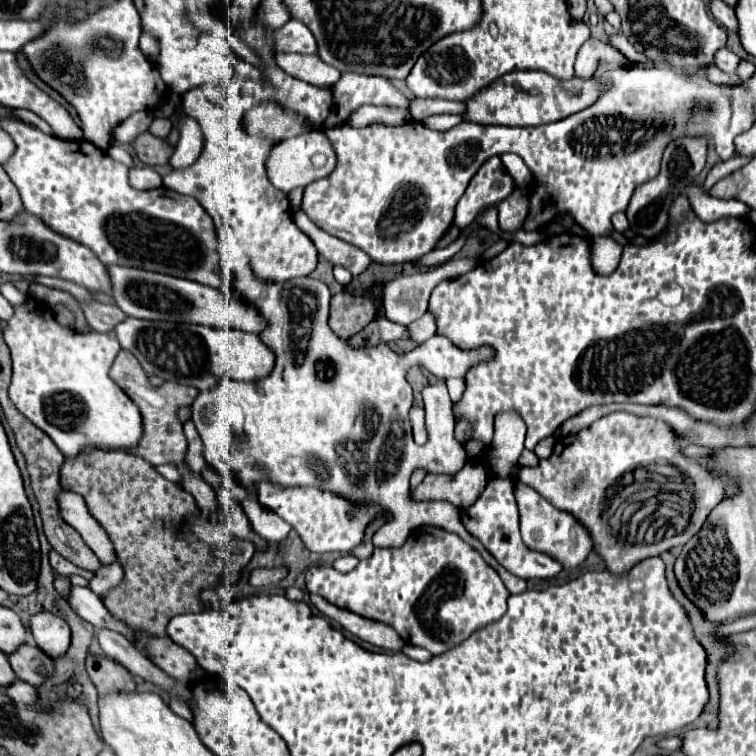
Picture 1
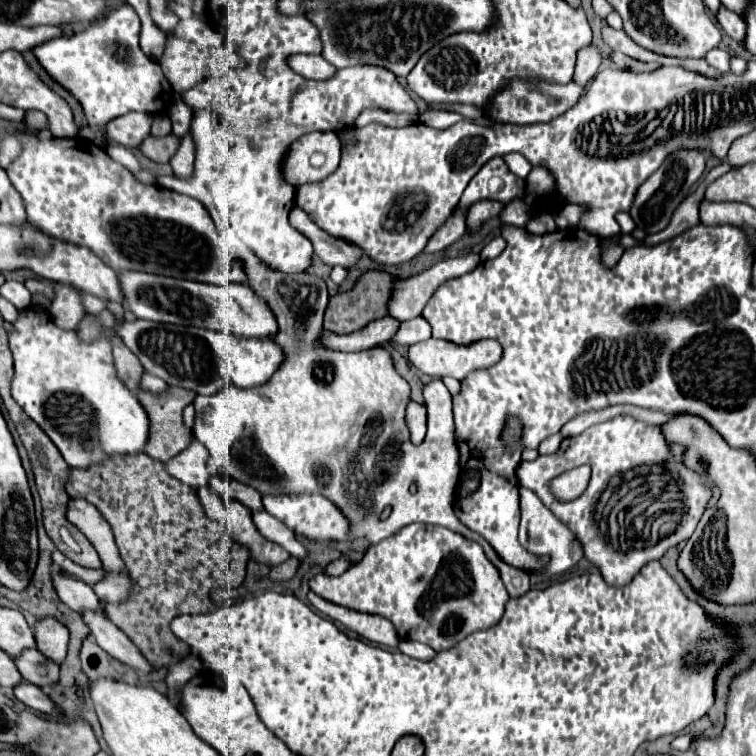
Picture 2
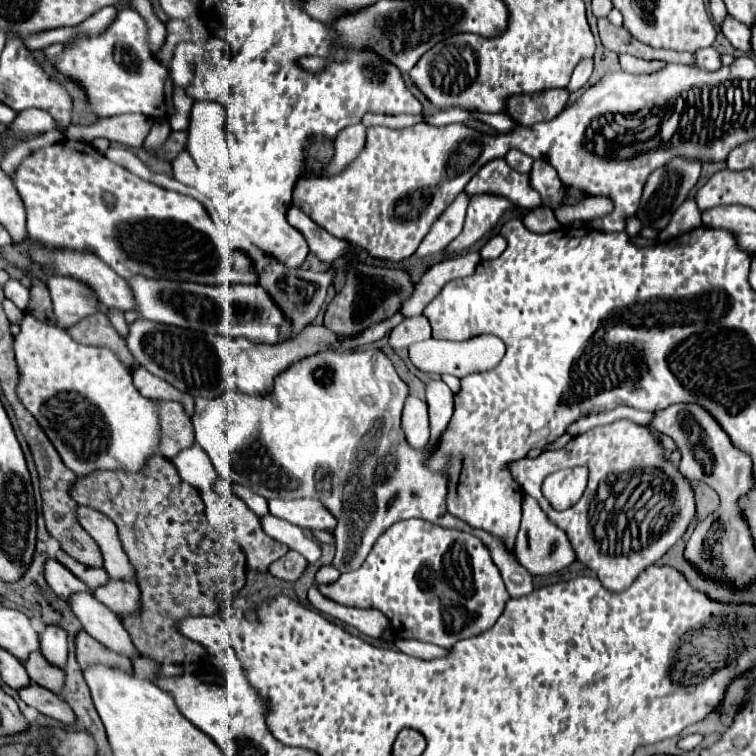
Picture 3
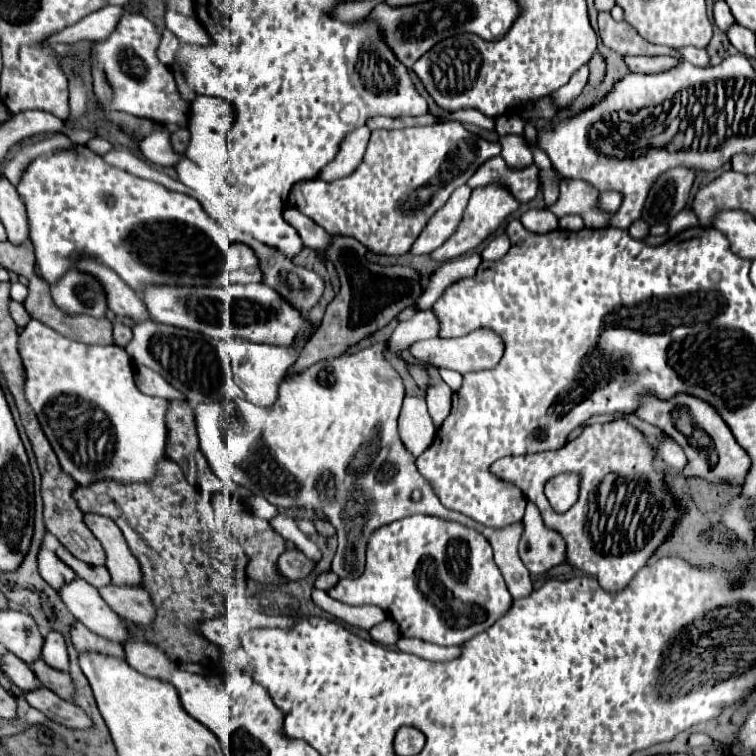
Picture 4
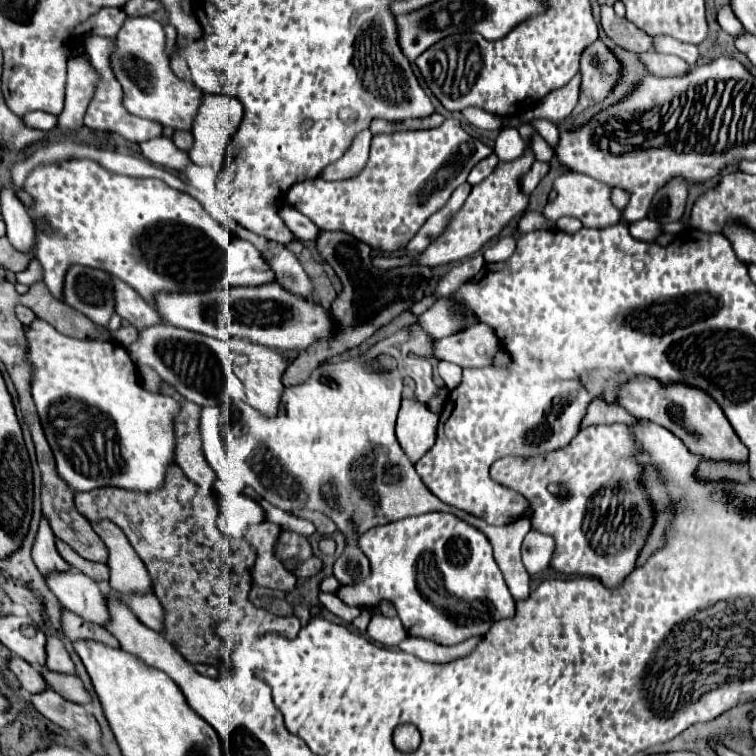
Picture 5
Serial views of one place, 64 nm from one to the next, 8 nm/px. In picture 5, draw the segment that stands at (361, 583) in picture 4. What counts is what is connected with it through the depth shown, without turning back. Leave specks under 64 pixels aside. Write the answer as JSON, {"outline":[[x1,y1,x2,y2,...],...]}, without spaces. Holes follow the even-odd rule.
{"outline":[[430,512,408,516,394,524,376,526,360,538,360,546,370,560,370,576,354,586,340,586,336,592,338,598,350,606,376,606,382,600,392,602,410,636,452,646,472,636,484,636,496,620,514,616,514,598,504,584,498,564,494,562,488,538,452,514]]}

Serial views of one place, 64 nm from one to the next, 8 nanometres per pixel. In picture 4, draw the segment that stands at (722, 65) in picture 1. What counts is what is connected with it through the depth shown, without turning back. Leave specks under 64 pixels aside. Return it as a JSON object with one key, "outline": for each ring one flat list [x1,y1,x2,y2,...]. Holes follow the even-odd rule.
{"outline":[[688,46,688,48,682,48,680,54,684,56,684,60,688,60,688,62,694,64,694,66,702,66,702,68,710,66,710,54,708,54,708,50]]}

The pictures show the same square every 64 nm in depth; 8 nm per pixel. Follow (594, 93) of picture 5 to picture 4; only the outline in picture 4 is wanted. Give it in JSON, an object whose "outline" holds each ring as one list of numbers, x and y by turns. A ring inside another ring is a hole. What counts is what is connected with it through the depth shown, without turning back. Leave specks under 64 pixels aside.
{"outline":[[596,52,594,58,588,62,588,66,590,66,590,78,588,78,588,84,590,84,590,86,598,86,600,80,602,80,602,76,604,76,604,68,606,68,606,64,604,64,604,60,600,58,598,52]]}

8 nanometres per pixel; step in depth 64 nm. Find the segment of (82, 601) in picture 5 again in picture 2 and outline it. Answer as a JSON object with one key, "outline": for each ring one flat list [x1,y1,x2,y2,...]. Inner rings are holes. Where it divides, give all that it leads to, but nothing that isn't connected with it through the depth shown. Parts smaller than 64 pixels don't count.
{"outline":[[86,610,82,618,90,626,92,638,96,640,96,644,100,644,100,648,104,648,104,652,108,652,112,658,128,664,136,672,142,672,142,674,154,672,154,668,142,656,142,652,132,644,132,640,116,624,112,624,112,620,104,612,98,614,98,612]]}

